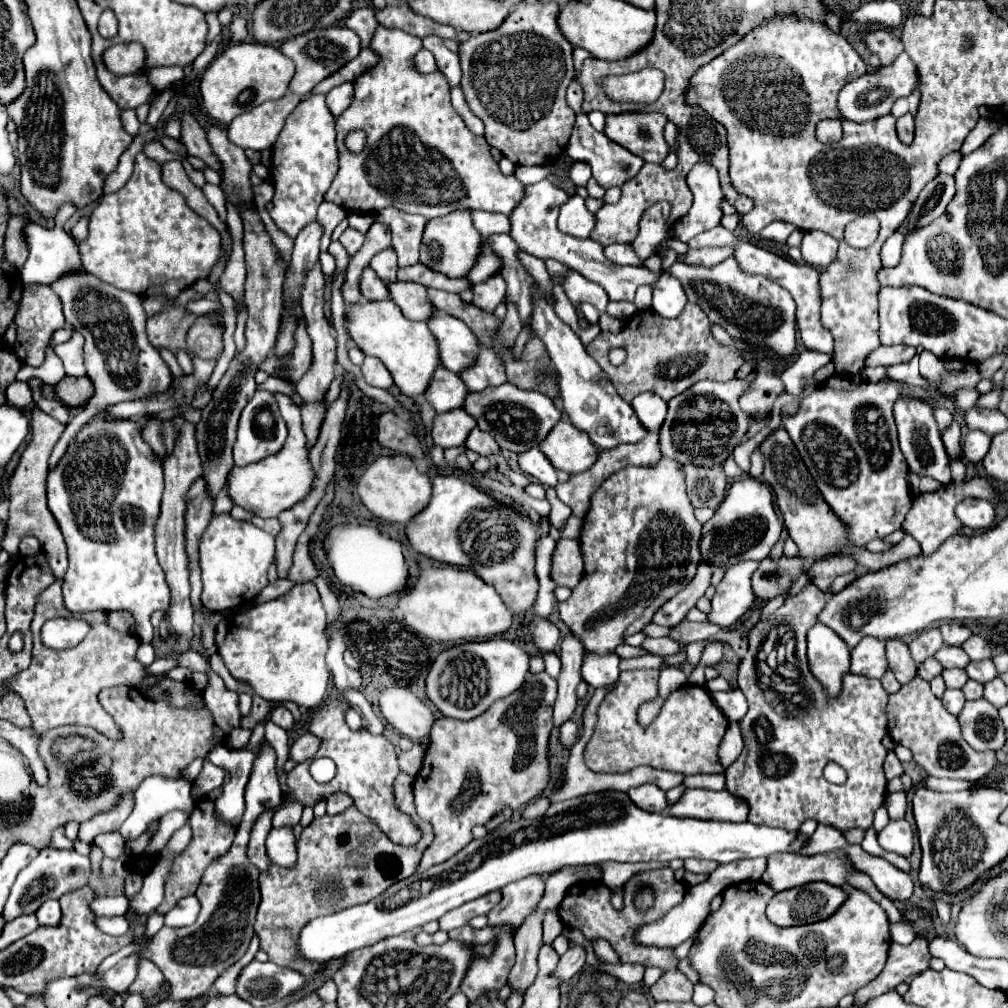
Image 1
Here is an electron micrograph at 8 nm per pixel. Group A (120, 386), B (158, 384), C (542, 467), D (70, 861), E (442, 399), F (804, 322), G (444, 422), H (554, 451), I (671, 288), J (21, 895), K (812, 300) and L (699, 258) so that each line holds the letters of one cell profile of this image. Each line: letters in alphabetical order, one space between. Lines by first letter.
A B
C
D J
E
F K
G
H
I
L

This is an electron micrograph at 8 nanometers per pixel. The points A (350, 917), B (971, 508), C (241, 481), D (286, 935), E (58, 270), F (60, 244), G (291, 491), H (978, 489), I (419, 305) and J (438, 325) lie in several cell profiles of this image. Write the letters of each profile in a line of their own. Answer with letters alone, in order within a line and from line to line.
A
B
C G
D
E F
H
I
J

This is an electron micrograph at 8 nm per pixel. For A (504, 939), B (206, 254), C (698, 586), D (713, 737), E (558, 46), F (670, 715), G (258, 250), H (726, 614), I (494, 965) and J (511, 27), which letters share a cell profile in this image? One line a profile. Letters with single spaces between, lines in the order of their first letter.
A I
B
C
D F
E J
G
H

